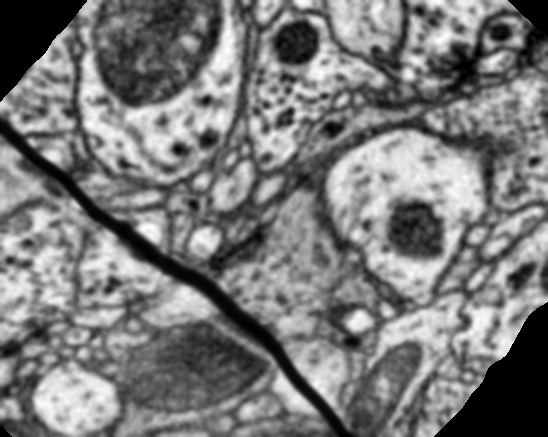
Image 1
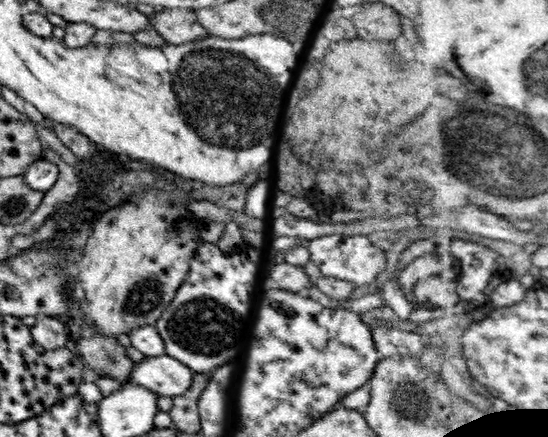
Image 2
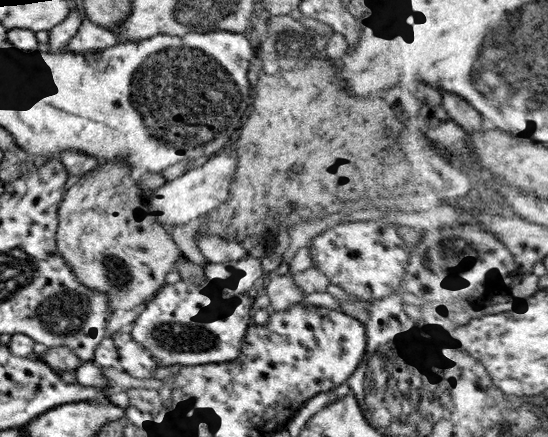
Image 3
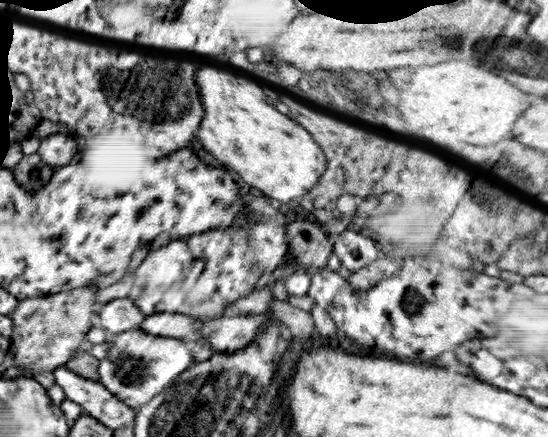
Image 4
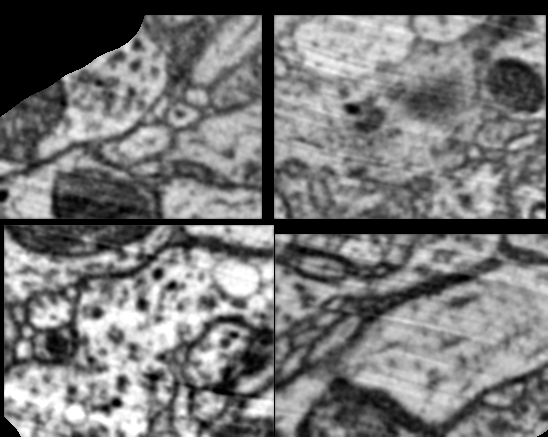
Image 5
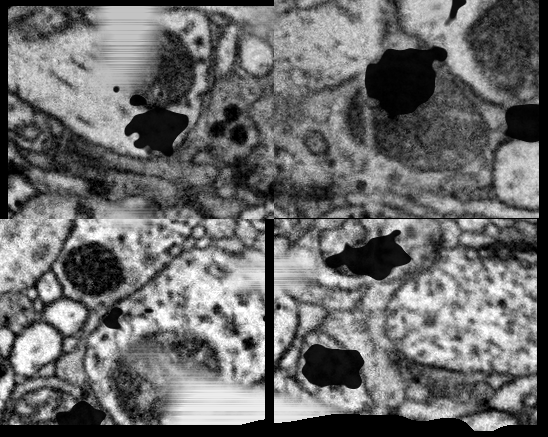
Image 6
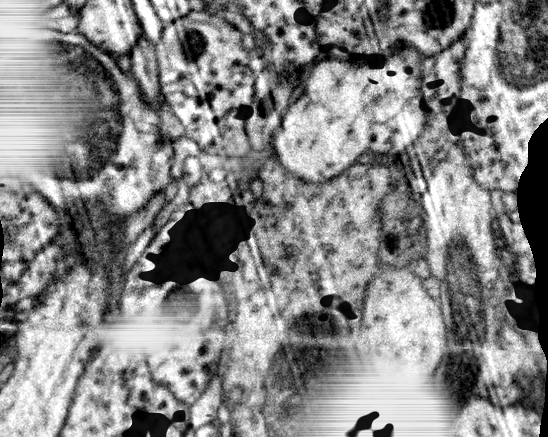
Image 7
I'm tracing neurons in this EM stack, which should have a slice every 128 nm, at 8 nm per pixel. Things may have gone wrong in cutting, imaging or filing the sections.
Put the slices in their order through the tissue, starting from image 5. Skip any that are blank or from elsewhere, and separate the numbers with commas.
5, 4, 7, 1, 6, 2, 3

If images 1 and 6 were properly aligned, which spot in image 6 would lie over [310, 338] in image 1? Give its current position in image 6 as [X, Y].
[284, 67]

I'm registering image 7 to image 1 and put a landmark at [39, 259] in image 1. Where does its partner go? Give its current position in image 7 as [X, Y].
[119, 390]

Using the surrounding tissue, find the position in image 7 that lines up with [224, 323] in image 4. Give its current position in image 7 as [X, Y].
[160, 104]

